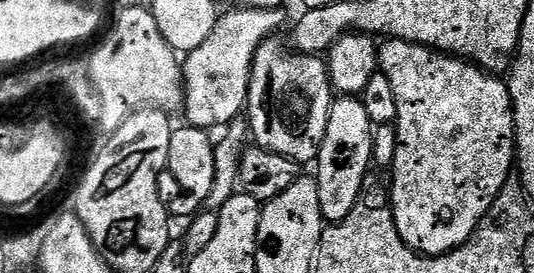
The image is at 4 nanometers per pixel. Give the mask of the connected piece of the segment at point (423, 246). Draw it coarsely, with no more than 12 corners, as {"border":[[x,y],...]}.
{"border":[[386,39],[389,186],[424,257],[474,233],[516,165],[501,76]]}

